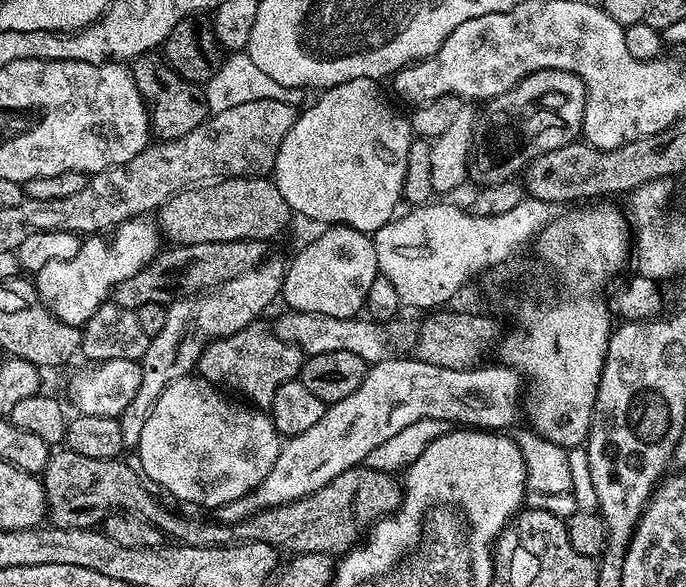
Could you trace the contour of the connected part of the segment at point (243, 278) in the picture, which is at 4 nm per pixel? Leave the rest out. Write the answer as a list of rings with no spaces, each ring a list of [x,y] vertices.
[[[268,258],[256,271],[238,274],[238,278],[230,278],[230,282],[211,289],[207,294],[186,296],[167,305],[166,326],[149,339],[146,354],[139,361],[140,389],[118,418],[125,449],[135,449],[139,445],[142,426],[162,390],[166,390],[170,382],[189,375],[197,367],[201,353],[212,341],[234,334],[263,317],[260,315],[281,295],[285,271],[285,261]]]

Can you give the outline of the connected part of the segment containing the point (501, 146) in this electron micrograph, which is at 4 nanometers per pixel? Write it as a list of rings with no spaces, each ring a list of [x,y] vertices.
[[[538,70],[515,84],[510,91],[487,101],[483,108],[484,113],[481,116],[479,113],[474,124],[474,143],[468,161],[468,180],[476,183],[476,186],[501,184],[519,177],[534,158],[550,154],[550,150],[558,150],[567,144],[577,143],[584,130],[586,90],[583,82],[566,70]]]

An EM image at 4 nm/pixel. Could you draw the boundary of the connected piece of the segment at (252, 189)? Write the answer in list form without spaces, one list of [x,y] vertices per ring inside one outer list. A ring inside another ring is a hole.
[[[229,176],[195,188],[185,188],[158,210],[160,235],[169,245],[263,240],[271,242],[291,220],[292,208],[271,179],[258,176]]]

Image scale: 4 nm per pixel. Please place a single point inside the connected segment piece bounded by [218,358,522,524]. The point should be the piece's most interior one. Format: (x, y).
(395, 392)

